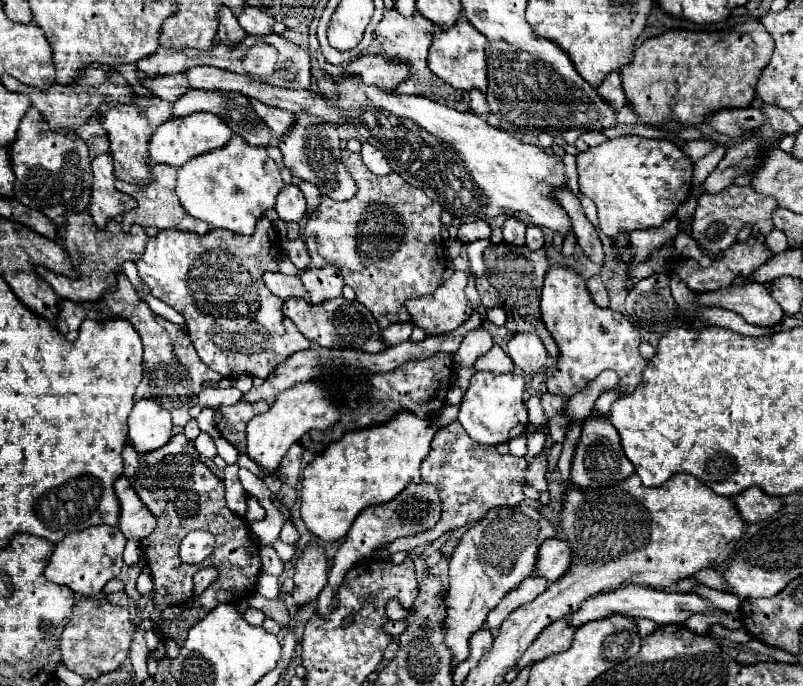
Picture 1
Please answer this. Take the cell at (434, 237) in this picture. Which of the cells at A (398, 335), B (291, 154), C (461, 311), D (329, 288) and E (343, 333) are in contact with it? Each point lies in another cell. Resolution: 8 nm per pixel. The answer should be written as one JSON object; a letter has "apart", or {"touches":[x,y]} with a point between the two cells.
{"A":{"touches":[395,324]},"B":{"touches":[352,180]},"C":{"touches":[417,297]},"D":{"touches":[335,267]},"E":{"touches":[369,311]}}

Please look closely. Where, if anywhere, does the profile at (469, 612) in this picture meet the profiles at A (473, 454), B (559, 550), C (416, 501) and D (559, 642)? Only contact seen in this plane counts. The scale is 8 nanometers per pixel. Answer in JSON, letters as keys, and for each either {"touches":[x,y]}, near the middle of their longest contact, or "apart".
{"A":{"touches":[496,507]},"B":{"touches":[537,552]},"C":"apart","D":"apart"}

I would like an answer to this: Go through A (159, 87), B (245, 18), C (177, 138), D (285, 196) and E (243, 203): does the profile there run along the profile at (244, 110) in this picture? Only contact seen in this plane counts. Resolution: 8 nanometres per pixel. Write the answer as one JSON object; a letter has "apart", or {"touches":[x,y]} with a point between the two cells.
{"A":{"touches":[181,94]},"B":"apart","C":{"touches":[208,112]},"D":"apart","E":{"touches":[247,140]}}

